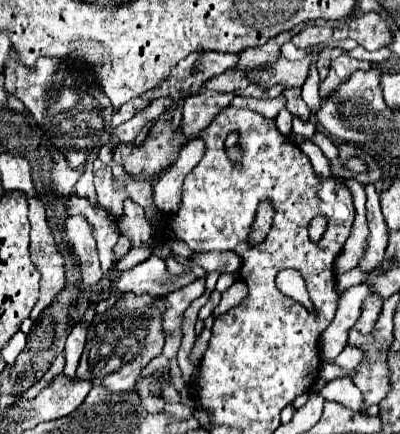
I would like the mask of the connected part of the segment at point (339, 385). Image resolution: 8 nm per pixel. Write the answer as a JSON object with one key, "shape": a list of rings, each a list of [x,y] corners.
{"shape":[[[340,377],[340,379],[332,379],[324,389],[318,391],[322,395],[324,401],[336,401],[344,407],[350,407],[352,411],[358,413],[366,413],[369,416],[378,416],[379,407],[375,405],[364,405],[362,401],[362,393],[360,389],[352,383],[350,377]]]}

